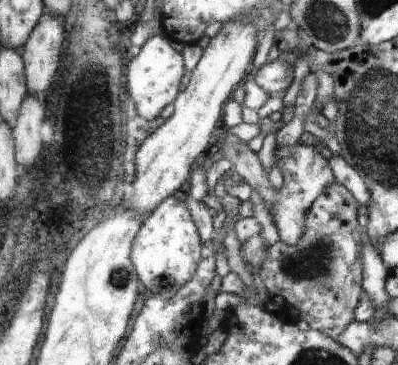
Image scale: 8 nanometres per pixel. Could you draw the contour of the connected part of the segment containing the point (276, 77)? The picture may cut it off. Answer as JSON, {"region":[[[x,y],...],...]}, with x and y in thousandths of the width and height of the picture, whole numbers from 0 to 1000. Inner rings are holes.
{"region":[[[693,162],[668,173],[641,200],[641,227],[666,249],[686,258],[716,249],[736,227],[739,178],[726,178],[716,162]]]}

